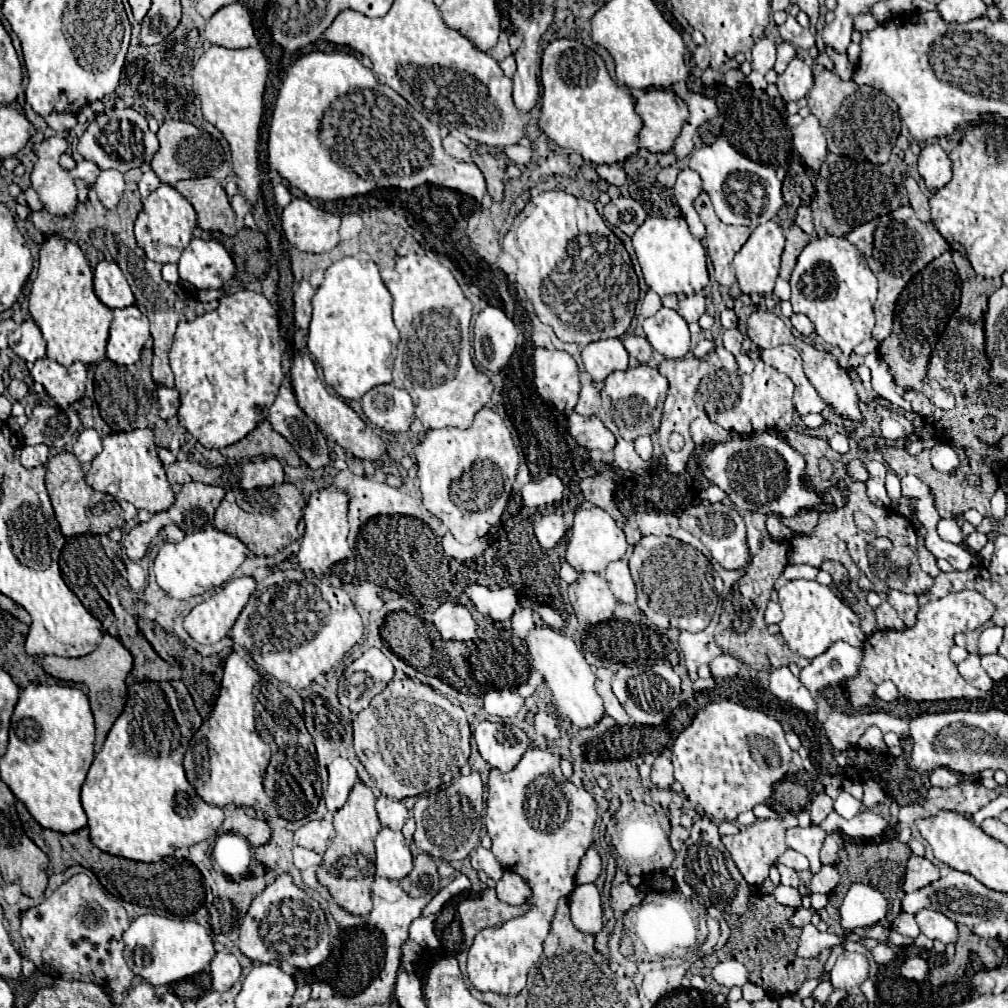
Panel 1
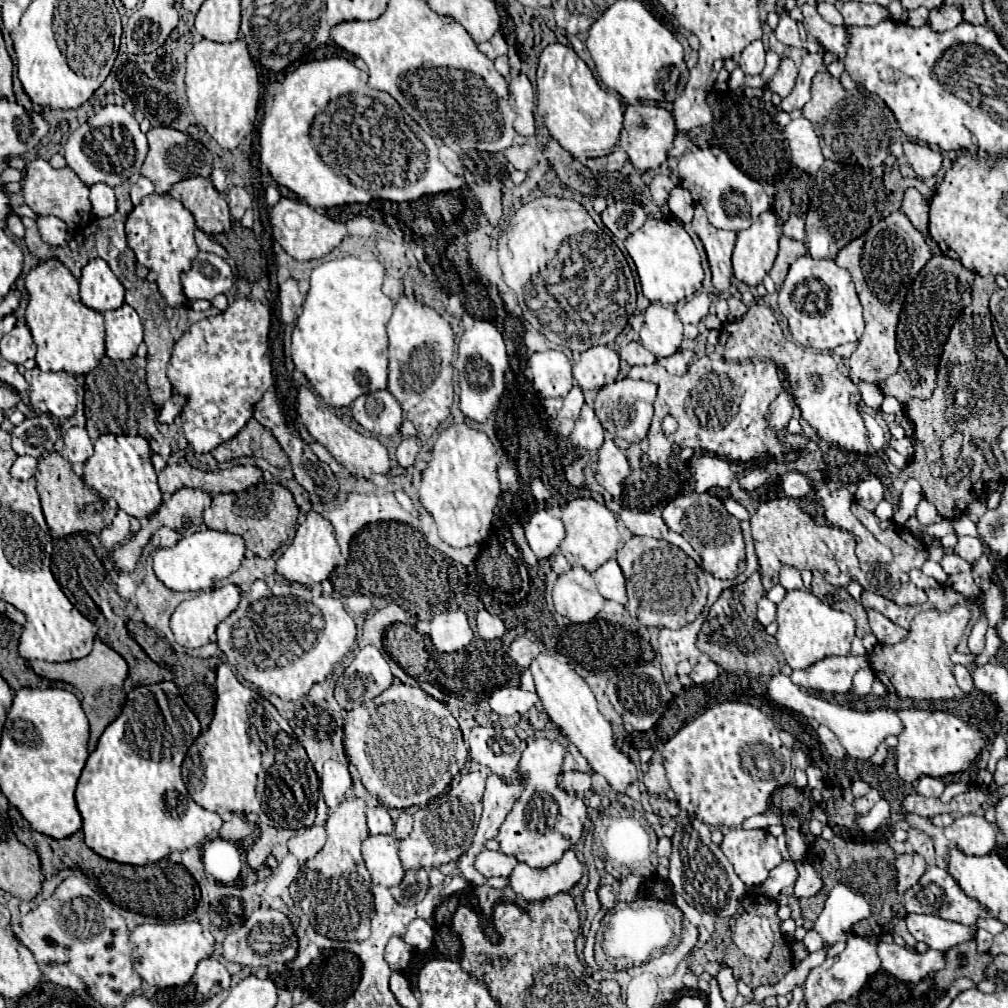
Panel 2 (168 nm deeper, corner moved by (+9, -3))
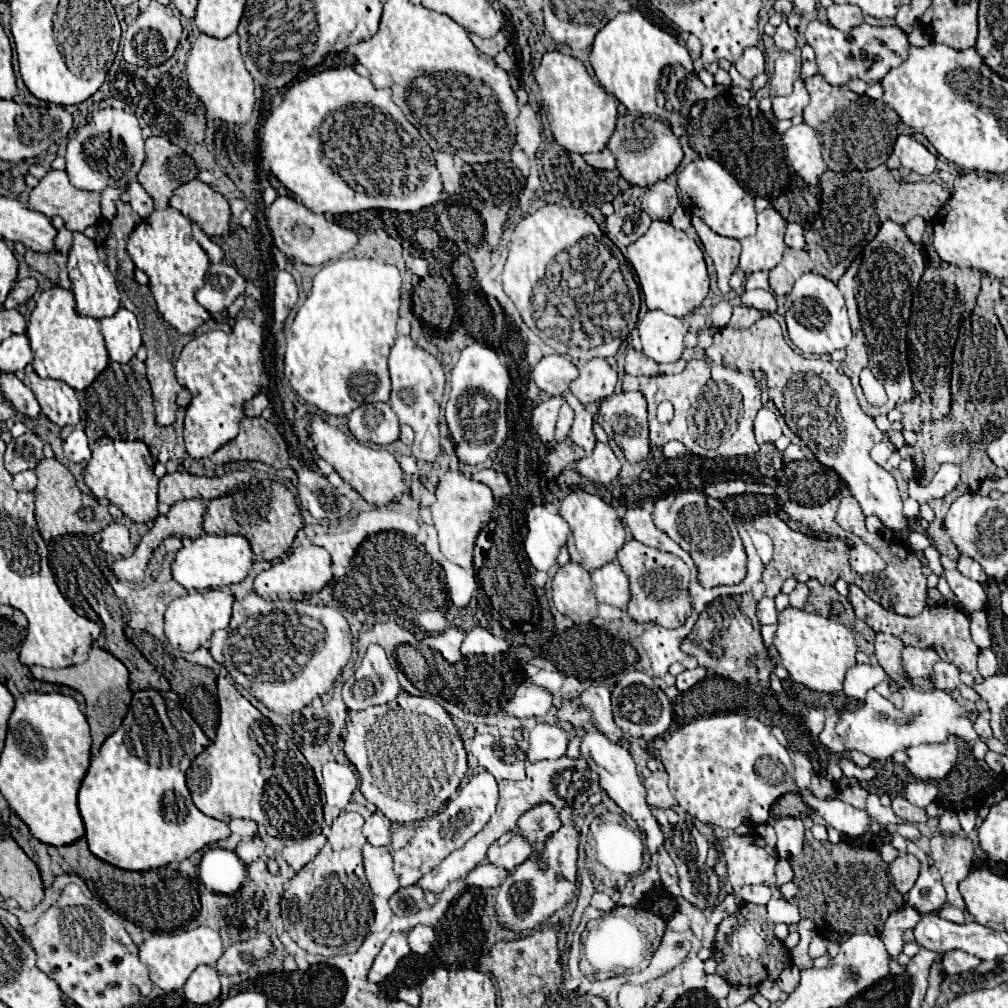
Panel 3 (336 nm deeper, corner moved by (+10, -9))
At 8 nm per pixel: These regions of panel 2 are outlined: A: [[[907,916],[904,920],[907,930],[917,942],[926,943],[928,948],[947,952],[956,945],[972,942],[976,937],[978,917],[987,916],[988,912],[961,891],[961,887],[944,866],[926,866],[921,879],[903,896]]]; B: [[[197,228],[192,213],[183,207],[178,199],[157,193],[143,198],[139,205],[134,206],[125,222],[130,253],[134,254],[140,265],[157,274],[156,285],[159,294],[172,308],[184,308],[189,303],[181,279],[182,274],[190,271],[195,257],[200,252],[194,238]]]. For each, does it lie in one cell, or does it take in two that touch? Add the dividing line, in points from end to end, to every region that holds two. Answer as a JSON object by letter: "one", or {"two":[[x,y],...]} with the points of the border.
{"A":{"two":[[908,914],[936,914],[948,920],[963,922],[975,928]]},"B":"one"}

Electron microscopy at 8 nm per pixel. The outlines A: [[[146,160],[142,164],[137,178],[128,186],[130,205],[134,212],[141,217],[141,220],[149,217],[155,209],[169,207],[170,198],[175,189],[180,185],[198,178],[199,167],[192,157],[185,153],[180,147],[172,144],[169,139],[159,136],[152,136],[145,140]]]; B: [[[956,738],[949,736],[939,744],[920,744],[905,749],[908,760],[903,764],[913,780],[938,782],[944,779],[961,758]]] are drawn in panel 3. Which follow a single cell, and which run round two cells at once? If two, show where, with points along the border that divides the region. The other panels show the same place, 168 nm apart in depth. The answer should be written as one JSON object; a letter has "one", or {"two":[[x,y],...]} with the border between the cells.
{"A":{"two":[[137,178],[136,180],[151,198],[155,207]]},"B":"one"}

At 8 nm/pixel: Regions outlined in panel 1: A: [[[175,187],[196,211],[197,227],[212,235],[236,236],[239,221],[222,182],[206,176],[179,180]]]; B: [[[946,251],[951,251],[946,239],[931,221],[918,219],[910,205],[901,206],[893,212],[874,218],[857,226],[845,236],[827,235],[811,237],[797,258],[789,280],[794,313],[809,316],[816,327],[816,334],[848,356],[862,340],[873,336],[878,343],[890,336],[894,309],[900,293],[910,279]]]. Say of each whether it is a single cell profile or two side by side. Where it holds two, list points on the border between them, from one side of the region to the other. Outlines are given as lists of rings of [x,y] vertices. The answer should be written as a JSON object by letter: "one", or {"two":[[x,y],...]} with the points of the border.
{"A":"one","B":{"two":[[844,237],[862,254],[877,281],[872,335]]}}

